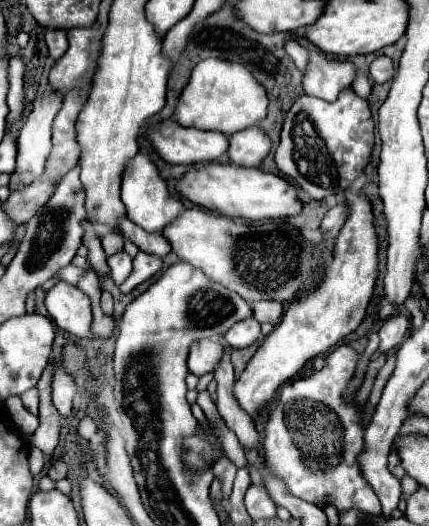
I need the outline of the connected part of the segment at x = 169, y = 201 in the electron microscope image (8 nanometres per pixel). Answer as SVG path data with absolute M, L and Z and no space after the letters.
M138 153L126 165L126 171L122 175L122 203L126 205L128 219L136 221L136 225L148 231L162 231L166 225L176 221L176 217L184 211L184 205L180 203L178 197L174 197L168 191L166 181L160 177L160 171L148 159L146 153Z

